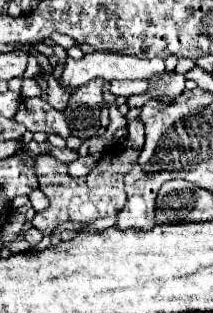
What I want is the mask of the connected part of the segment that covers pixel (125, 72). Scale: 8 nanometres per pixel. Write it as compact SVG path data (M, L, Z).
M87 53L81 61L67 57L61 87L67 91L75 91L91 79L151 79L155 75L165 73L163 59L139 59L133 55L121 53Z

